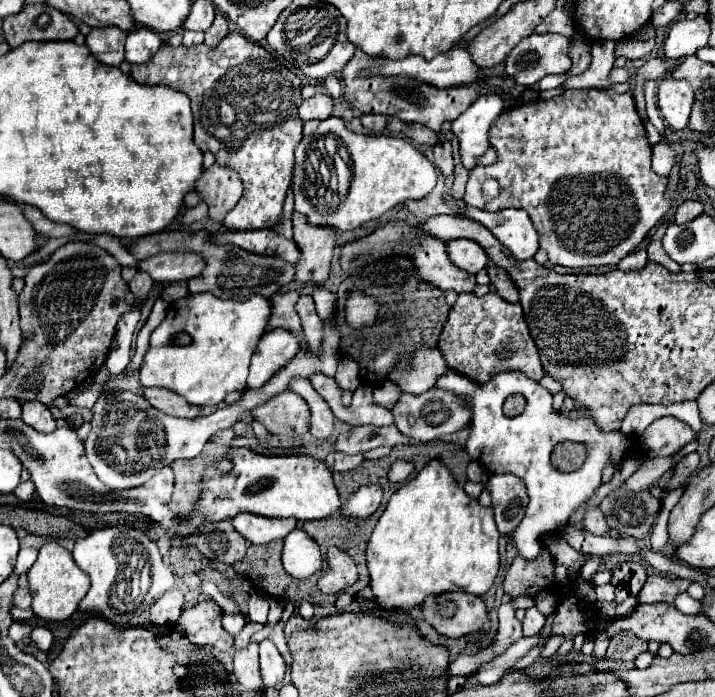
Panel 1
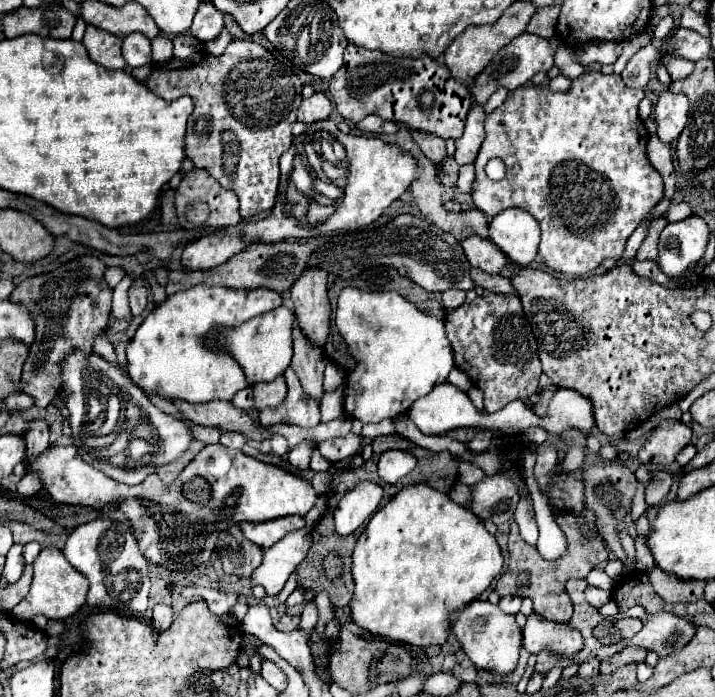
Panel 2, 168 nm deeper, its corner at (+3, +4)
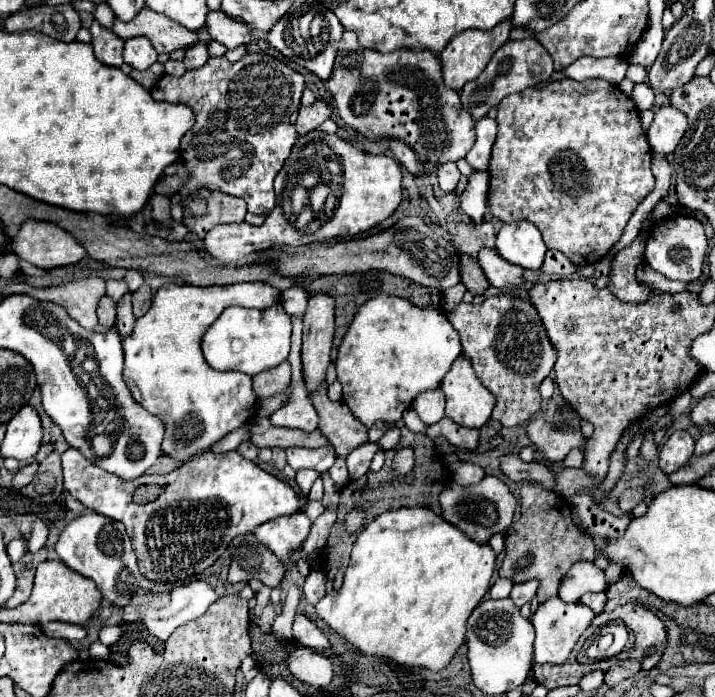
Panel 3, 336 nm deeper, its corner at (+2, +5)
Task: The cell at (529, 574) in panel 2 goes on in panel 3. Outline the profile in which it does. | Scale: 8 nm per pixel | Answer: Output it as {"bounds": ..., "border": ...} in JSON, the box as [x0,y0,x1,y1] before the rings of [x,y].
{"bounds":[499,483,595,603],"border":[[[525,483],[519,489],[519,503],[521,515],[505,533],[505,557],[499,575],[513,583],[539,579],[537,599],[543,603],[549,597],[557,597],[559,583],[573,563],[595,561],[595,543],[573,523],[569,503],[543,485]]]}

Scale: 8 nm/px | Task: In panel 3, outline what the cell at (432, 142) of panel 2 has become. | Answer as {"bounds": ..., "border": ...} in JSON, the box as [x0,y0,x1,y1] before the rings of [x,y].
{"bounds":[437,163,459,193],"border":[[[443,163],[437,167],[437,179],[439,179],[439,187],[447,193],[457,191],[457,183],[459,183],[459,169],[455,163]]]}

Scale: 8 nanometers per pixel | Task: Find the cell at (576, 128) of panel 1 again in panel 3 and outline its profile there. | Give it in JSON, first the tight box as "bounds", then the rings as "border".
{"bounds":[489,77,655,267],"border":[[[565,77],[559,81],[549,81],[549,83],[543,83],[537,87],[529,87],[523,93],[511,93],[509,97],[505,97],[497,107],[497,123],[499,123],[499,133],[497,133],[497,141],[493,145],[493,157],[491,157],[491,165],[489,165],[489,177],[491,177],[489,207],[491,207],[491,213],[503,223],[515,223],[515,221],[535,223],[535,227],[543,235],[545,245],[549,249],[557,249],[557,251],[565,253],[579,267],[597,263],[601,257],[605,257],[605,253],[613,247],[613,243],[617,243],[619,237],[623,235],[623,229],[625,229],[627,221],[631,219],[631,215],[635,213],[637,205],[655,187],[655,177],[651,173],[653,151],[651,151],[647,137],[645,137],[645,131],[639,123],[639,111],[635,109],[633,99],[627,97],[617,85],[603,81],[603,79],[573,81],[573,79]]]}

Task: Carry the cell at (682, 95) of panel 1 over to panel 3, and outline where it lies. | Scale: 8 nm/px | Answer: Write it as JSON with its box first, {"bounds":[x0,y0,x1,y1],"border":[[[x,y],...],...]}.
{"bounds":[647,107,687,155],"border":[[[659,107],[655,111],[655,119],[647,129],[647,141],[653,153],[671,155],[679,145],[683,133],[687,131],[687,117],[685,113],[673,107]]]}

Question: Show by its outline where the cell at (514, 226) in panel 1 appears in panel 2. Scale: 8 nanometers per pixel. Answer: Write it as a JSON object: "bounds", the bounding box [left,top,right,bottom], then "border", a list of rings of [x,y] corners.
{"bounds":[490,208,540,266],"border":[[[508,208],[496,214],[490,224],[490,240],[518,266],[528,266],[540,242],[538,222],[520,208]]]}

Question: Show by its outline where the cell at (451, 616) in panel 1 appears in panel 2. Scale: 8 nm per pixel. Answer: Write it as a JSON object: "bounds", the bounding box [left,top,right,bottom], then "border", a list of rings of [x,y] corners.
{"bounds":[450,600,522,674],"border":[[[472,600],[462,610],[452,612],[450,618],[452,634],[462,644],[462,650],[480,670],[492,670],[496,674],[510,674],[518,664],[518,652],[522,646],[522,630],[514,616],[504,614],[498,606],[482,600]]]}

